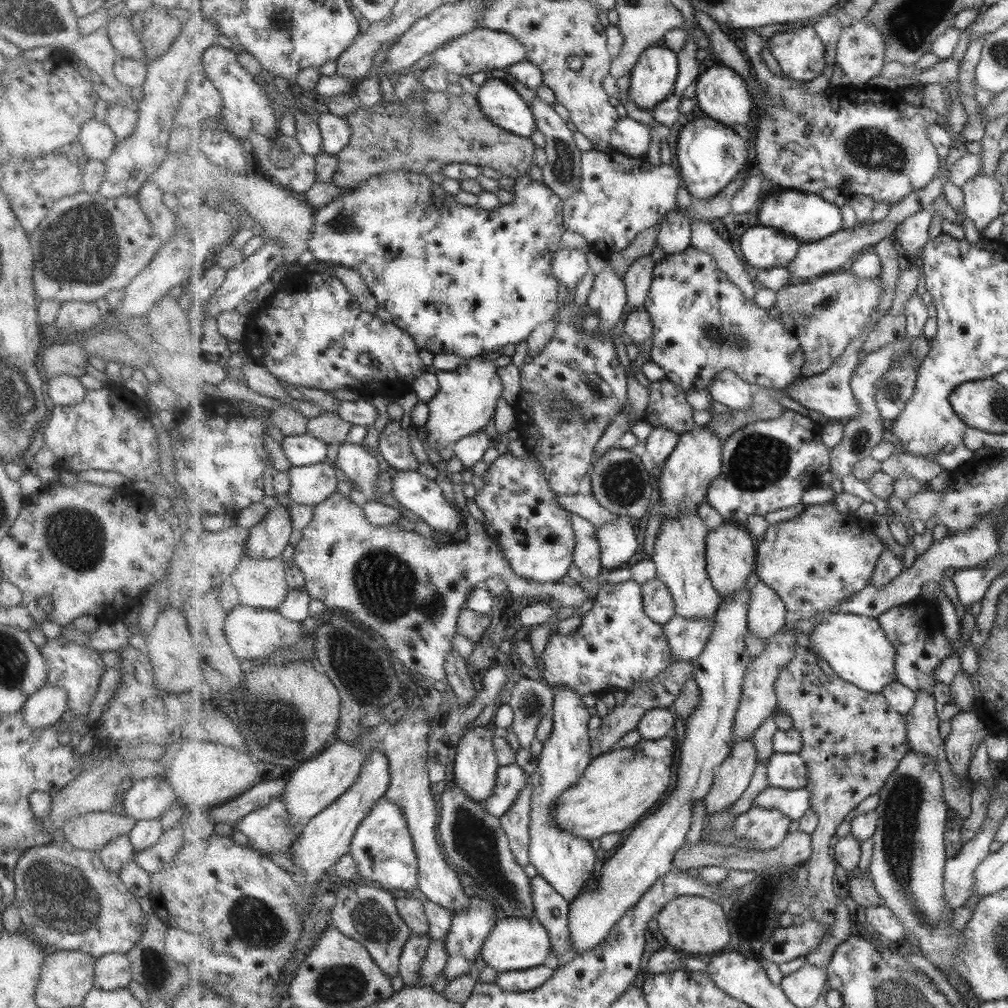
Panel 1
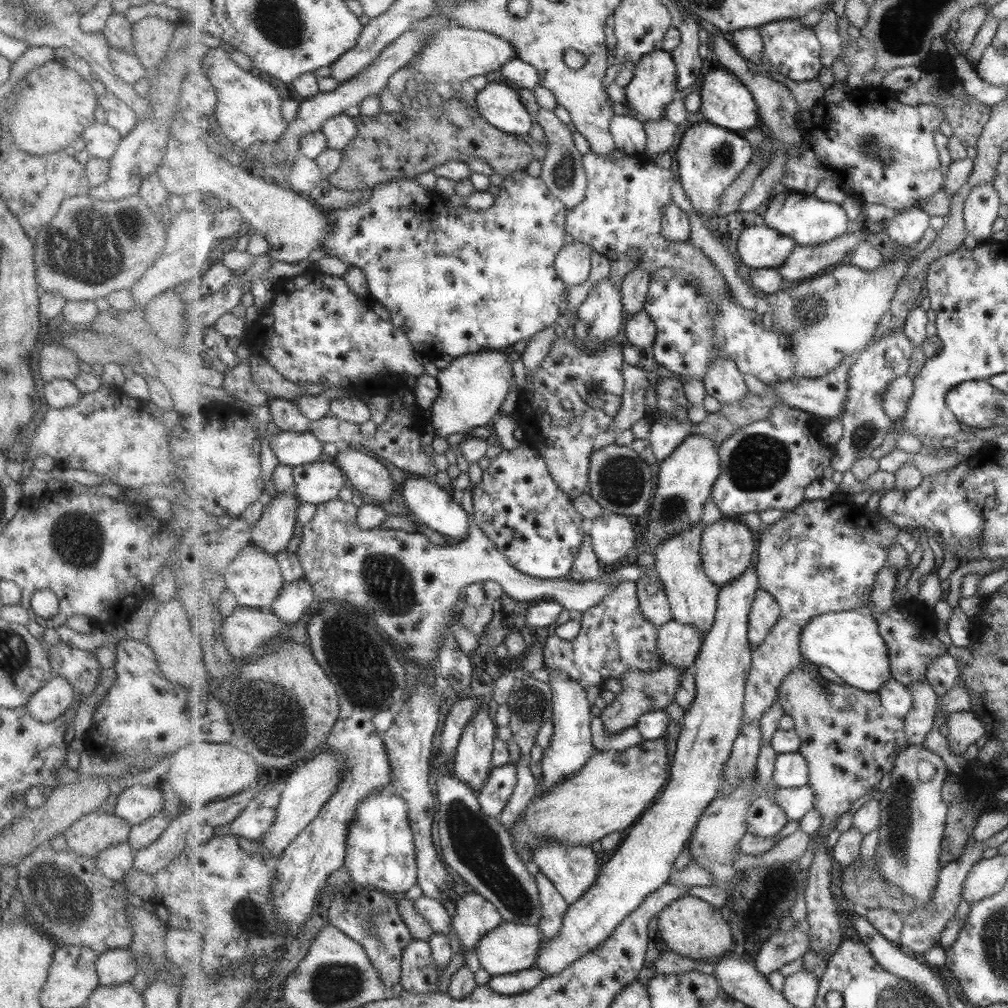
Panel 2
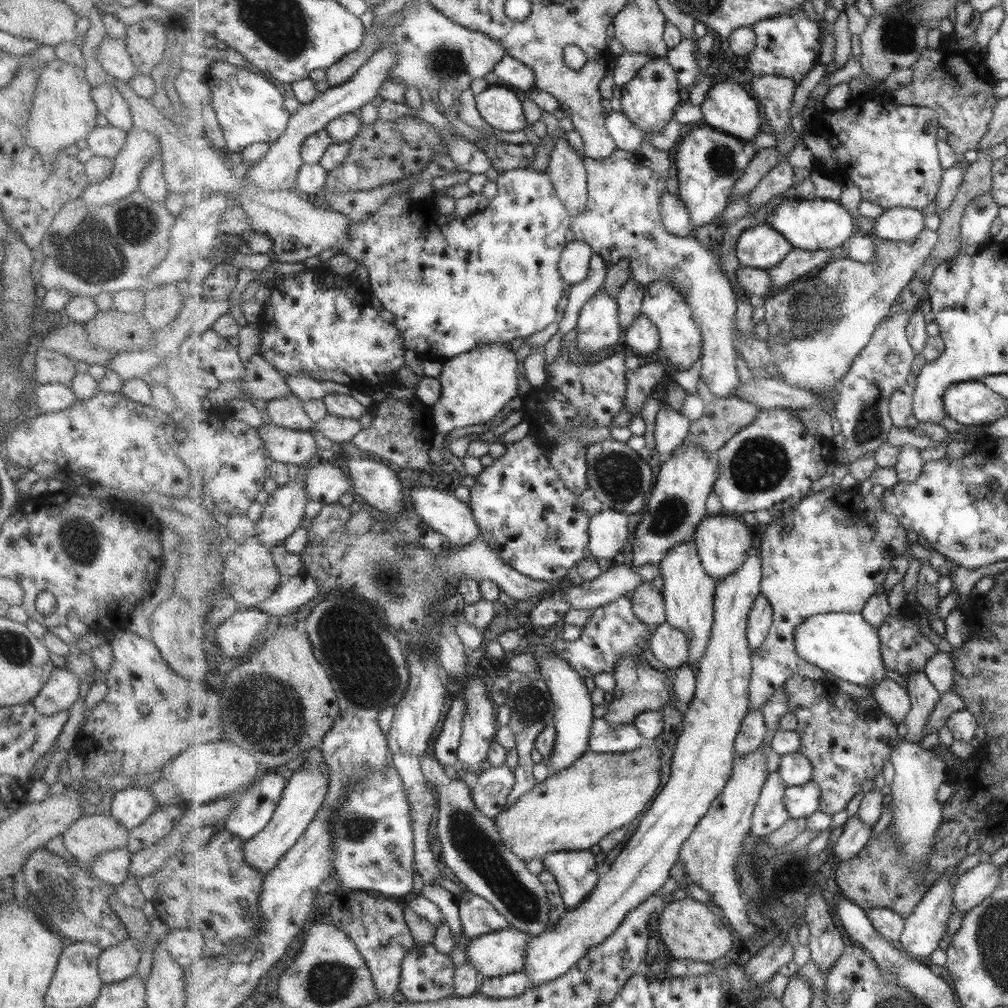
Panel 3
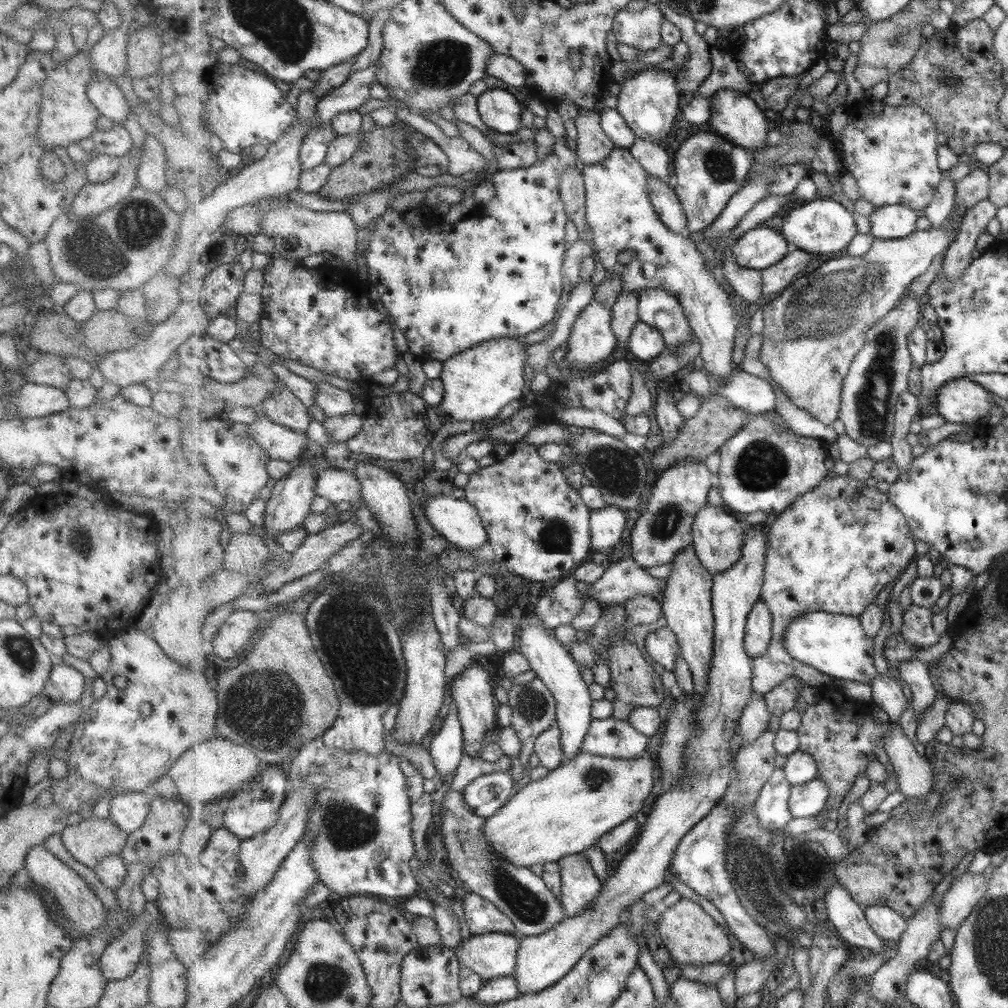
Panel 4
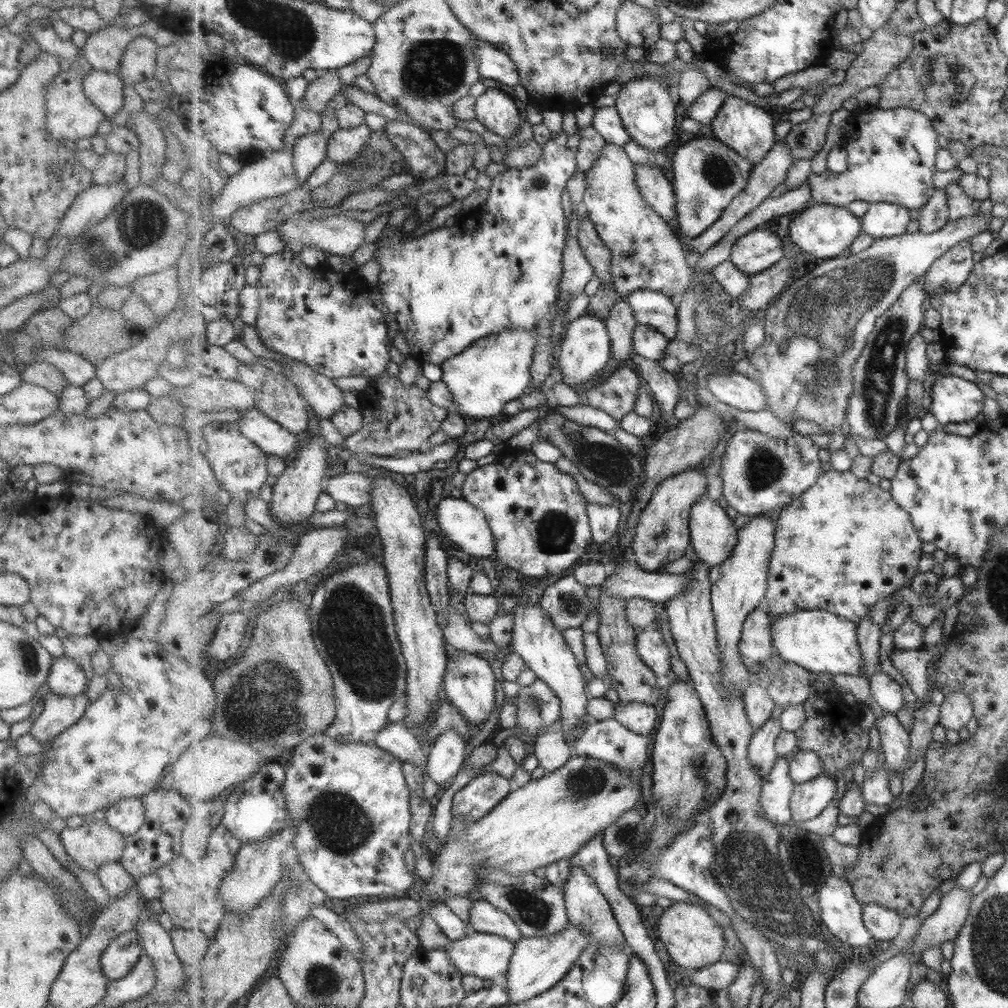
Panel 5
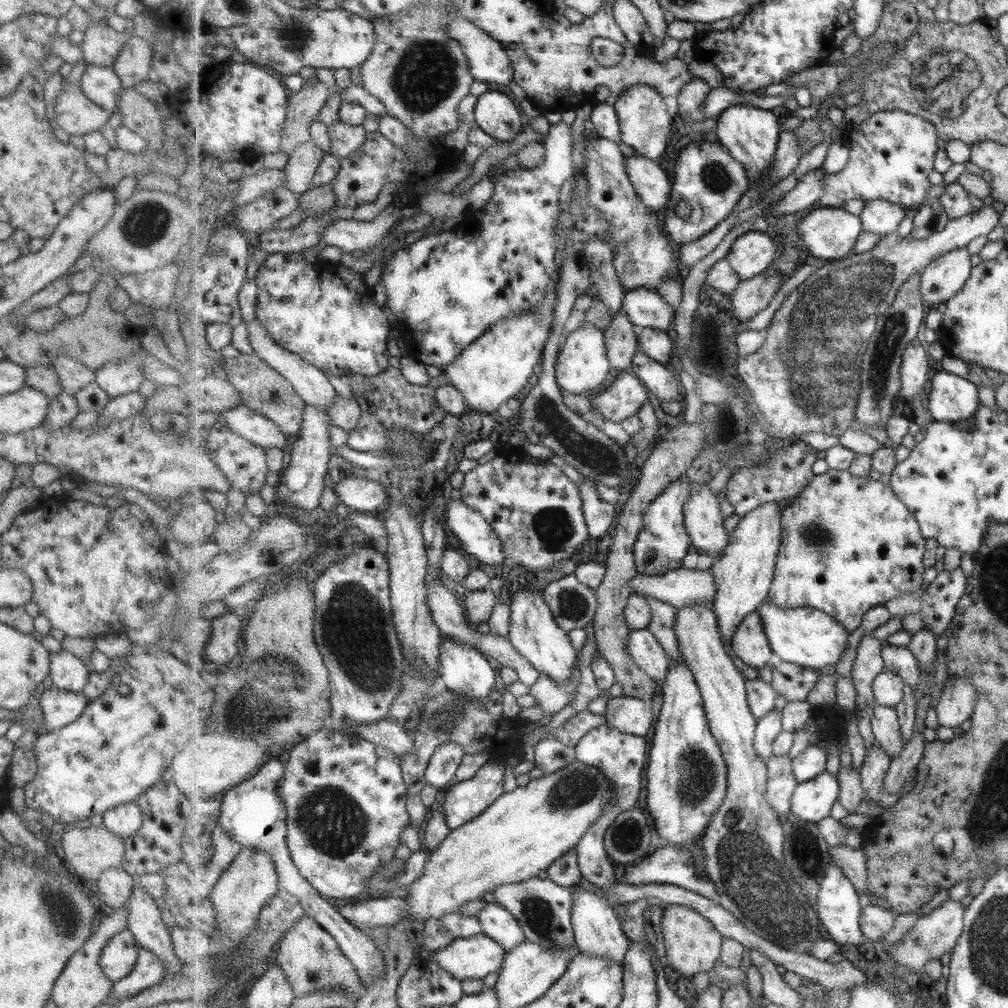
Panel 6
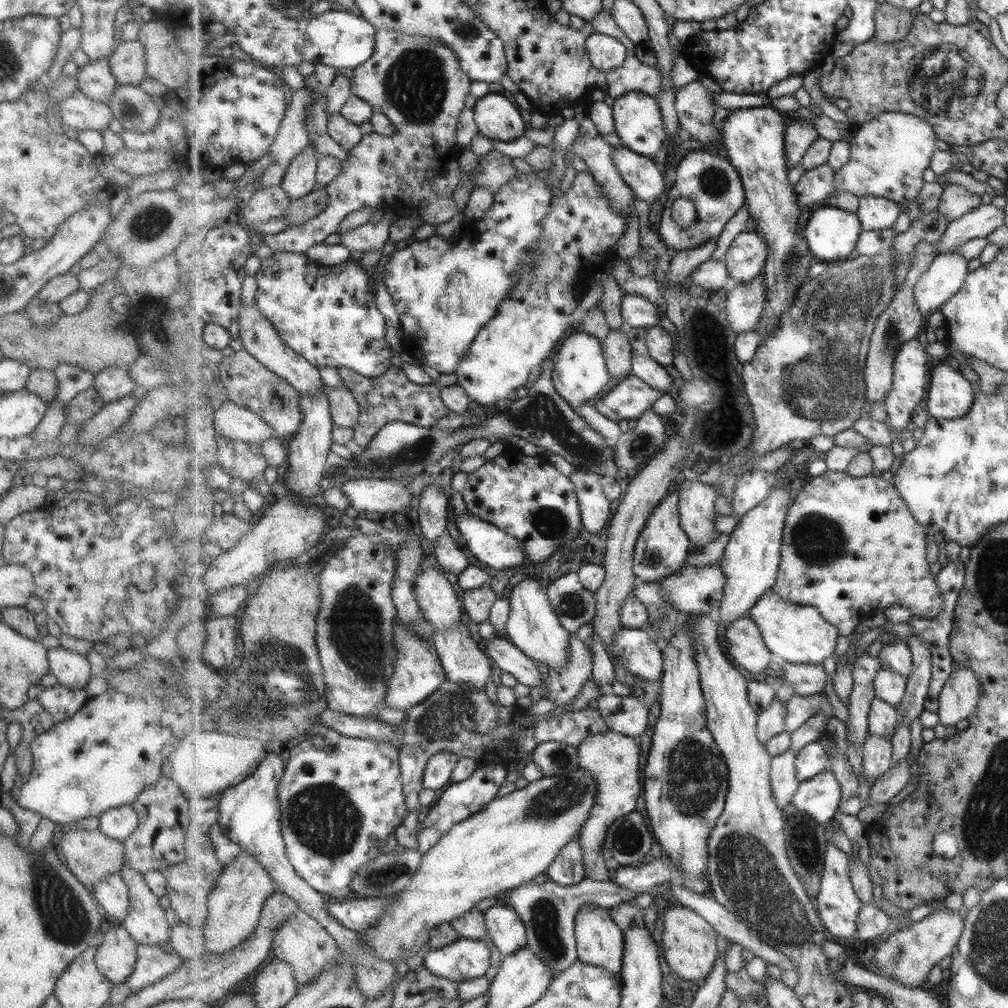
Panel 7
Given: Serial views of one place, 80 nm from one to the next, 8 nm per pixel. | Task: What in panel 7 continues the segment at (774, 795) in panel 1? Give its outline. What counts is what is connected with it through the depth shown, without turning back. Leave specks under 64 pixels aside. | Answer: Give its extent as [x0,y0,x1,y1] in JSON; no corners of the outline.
[791,771,843,825]

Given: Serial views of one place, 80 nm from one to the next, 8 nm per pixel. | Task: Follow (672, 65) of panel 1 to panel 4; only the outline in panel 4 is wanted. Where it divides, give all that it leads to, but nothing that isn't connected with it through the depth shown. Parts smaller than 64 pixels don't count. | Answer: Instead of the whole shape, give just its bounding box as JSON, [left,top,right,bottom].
[616,66,681,144]

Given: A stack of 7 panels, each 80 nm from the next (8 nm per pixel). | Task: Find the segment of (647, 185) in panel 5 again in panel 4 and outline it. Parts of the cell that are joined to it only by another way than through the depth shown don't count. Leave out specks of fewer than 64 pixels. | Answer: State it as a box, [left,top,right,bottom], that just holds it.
[648,176,689,236]

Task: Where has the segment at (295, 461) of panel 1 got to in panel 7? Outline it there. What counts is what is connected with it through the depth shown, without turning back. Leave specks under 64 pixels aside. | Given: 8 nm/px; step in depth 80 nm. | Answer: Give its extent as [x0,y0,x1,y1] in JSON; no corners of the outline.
[213,402,278,444]

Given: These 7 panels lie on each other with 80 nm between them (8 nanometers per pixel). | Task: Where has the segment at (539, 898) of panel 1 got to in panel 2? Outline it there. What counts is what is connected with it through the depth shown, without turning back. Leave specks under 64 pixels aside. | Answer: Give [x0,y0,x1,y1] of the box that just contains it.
[536,872,570,939]

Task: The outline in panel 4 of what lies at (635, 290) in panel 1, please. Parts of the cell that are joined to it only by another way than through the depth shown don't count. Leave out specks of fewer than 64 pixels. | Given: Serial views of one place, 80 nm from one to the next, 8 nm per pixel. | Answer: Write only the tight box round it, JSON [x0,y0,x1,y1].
[612,292,640,354]

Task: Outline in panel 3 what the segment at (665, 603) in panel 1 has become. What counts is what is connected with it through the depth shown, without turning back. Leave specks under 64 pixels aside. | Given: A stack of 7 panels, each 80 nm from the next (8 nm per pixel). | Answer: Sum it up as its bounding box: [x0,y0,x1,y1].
[631,582,667,627]

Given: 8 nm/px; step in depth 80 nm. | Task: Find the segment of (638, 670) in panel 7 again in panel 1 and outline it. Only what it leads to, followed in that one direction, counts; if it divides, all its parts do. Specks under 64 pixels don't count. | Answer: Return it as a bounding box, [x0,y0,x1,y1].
[665,615,715,661]

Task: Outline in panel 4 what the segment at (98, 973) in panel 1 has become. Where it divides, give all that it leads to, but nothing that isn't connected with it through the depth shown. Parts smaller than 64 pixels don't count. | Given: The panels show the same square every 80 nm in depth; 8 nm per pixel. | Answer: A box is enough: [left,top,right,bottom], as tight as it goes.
[98,901,161,981]

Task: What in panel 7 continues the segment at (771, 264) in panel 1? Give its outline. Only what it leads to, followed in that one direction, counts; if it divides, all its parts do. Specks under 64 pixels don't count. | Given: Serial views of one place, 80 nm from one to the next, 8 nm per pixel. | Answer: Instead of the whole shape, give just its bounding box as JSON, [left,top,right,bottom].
[725,232,769,284]

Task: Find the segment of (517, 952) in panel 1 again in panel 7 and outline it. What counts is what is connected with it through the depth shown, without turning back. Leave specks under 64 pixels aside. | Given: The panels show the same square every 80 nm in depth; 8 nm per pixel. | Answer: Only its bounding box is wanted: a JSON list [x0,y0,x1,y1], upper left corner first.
[423,938,491,986]

